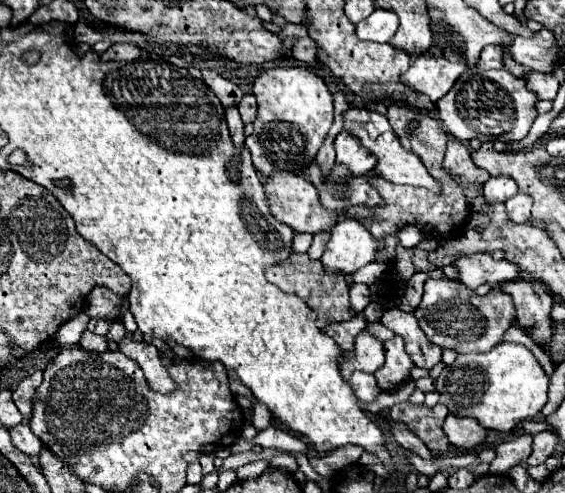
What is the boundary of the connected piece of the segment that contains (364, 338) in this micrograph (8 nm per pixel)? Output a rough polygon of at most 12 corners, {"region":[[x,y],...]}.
{"region":[[361,331],[355,337],[355,357],[341,359],[349,379],[355,369],[375,373],[383,367],[383,343]]}

